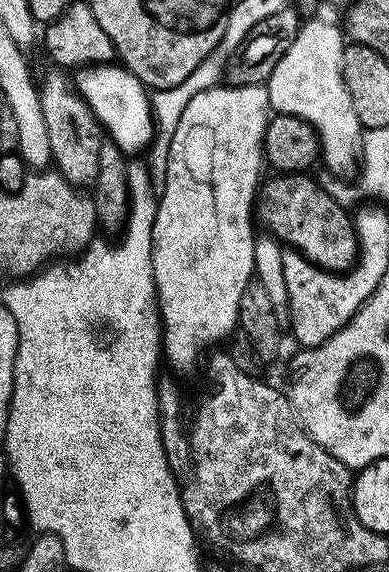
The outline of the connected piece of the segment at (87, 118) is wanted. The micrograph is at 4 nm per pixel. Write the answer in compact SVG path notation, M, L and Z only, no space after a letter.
M54 72L58 73L48 74L43 81L41 78L38 85L40 107L44 111L44 123L48 126L50 159L57 173L68 184L90 187L100 171L100 147L104 140L104 130L85 101L79 97L75 82L71 78L69 81L65 72Z

